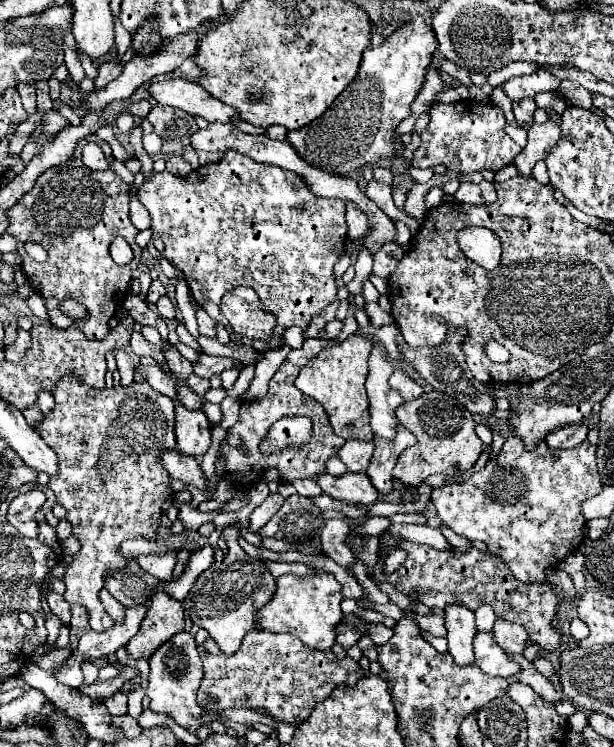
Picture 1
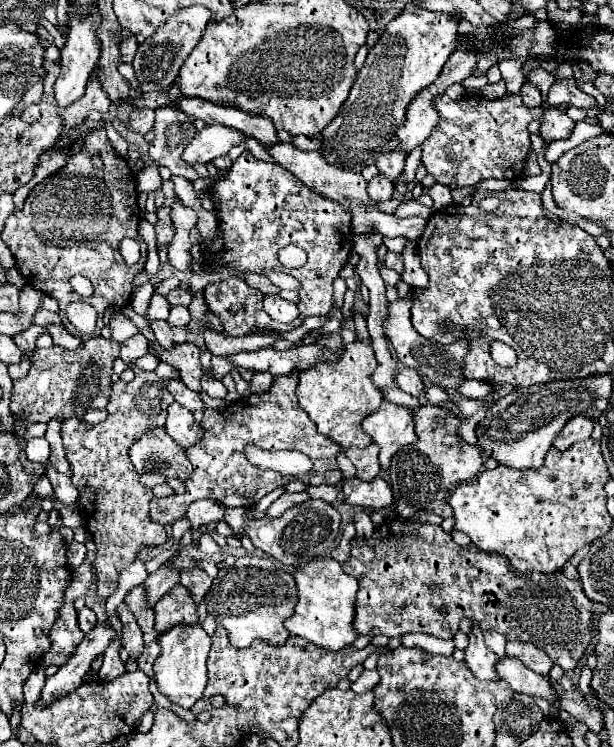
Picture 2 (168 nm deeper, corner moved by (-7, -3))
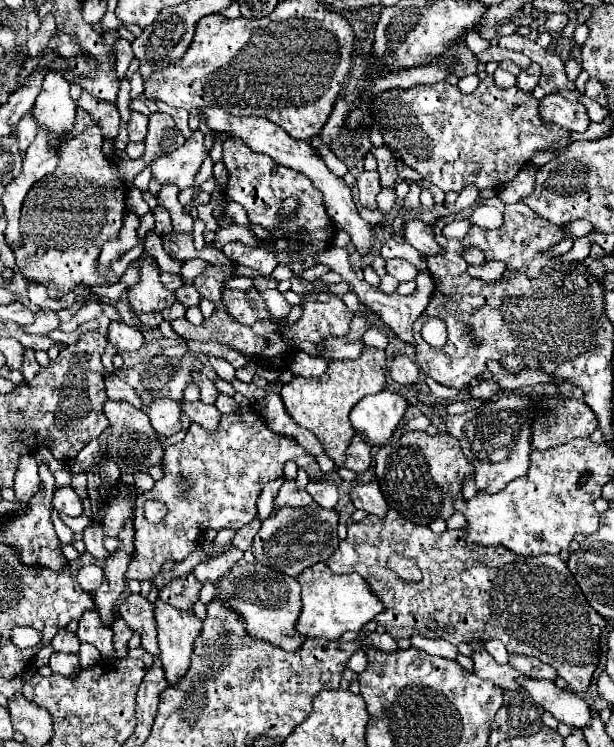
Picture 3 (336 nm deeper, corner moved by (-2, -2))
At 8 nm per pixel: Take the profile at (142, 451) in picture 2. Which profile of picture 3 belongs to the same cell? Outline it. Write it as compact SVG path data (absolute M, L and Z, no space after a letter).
M106 400L102 410L112 426L112 434L108 436L108 454L116 460L122 474L134 474L134 470L146 472L150 466L162 462L164 450L144 412L136 410L132 404L124 400Z

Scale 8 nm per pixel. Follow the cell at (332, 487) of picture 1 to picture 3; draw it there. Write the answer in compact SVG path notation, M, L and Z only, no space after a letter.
M368 482L368 484L358 484L354 486L352 490L352 504L358 508L358 510L364 510L368 514L374 514L378 518L386 516L388 512L388 504L380 492L380 486L378 482Z

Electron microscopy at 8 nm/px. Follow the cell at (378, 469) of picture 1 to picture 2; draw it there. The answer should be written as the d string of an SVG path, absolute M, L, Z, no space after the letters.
M381 403L381 409L365 417L363 421L365 433L381 447L379 463L381 469L387 471L391 465L391 457L401 449L401 441L415 439L413 431L413 411L411 409L395 409L395 405Z

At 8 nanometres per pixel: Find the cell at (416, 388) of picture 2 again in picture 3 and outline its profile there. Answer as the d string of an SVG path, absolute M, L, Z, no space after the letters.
M396 356L394 360L390 360L390 376L402 386L416 384L418 382L418 366L408 356Z

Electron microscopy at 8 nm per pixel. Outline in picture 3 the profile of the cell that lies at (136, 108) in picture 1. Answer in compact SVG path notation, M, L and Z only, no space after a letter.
M132 112L130 122L128 122L130 142L142 142L146 138L146 128L148 128L148 118L140 112Z

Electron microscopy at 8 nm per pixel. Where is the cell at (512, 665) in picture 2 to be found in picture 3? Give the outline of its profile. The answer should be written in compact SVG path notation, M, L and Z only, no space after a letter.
M524 678L520 686L558 722L564 722L580 730L592 724L592 710L578 694L562 690L554 682L548 682L548 680Z

